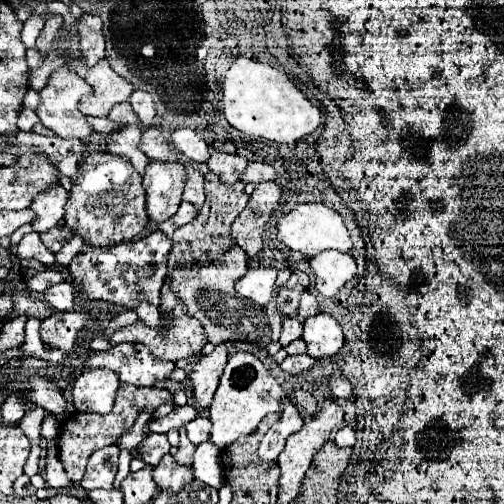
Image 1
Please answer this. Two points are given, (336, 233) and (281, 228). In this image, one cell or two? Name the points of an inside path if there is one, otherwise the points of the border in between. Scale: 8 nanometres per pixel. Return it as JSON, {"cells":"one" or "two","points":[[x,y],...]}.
{"cells":"one","points":[[309,233]]}

